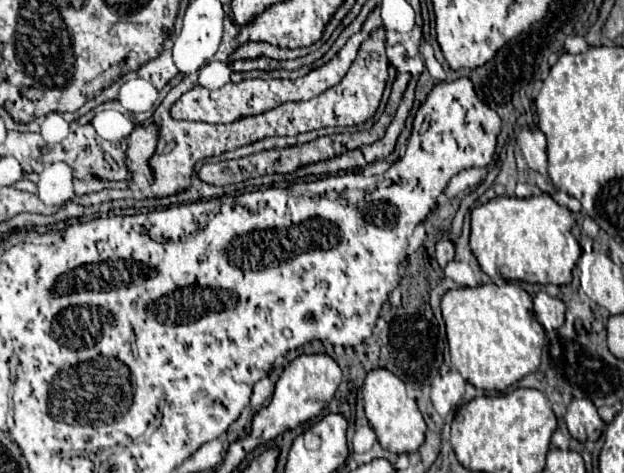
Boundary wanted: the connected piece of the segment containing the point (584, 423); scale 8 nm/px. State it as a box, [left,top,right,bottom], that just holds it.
[565,398,605,442]

